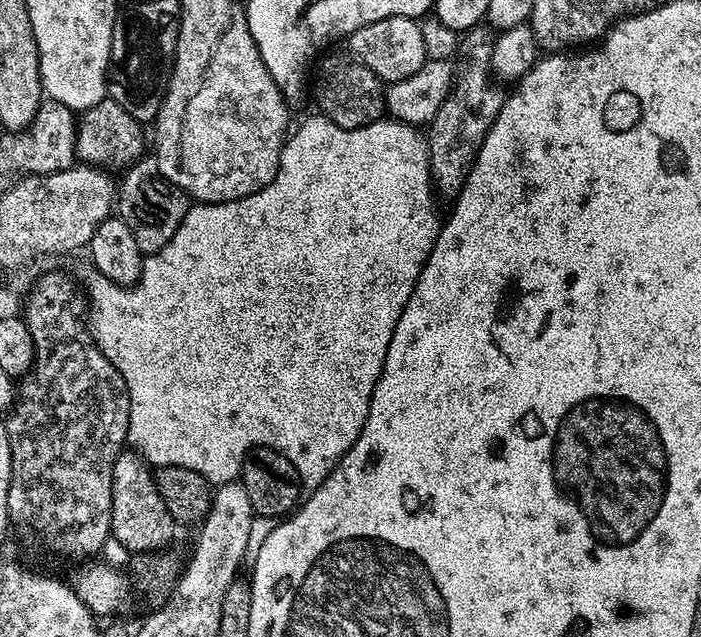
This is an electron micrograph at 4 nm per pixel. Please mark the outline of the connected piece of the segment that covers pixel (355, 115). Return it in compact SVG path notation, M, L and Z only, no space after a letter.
M324 56L315 61L310 76L310 96L316 99L319 111L328 120L343 128L366 126L372 120L381 119L385 111L382 81L355 56Z

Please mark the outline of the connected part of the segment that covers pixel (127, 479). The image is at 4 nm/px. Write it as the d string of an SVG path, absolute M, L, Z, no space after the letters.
M125 450L114 462L112 471L112 531L113 541L133 552L158 552L169 547L172 531L178 525L173 520L162 494L156 489L156 477L148 461L135 450Z

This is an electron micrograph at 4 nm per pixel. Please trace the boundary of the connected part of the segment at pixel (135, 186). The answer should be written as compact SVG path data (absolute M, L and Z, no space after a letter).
M148 154L135 161L123 173L124 181L118 184L118 215L130 226L134 242L138 242L141 253L151 254L162 250L170 238L176 236L182 218L188 215L190 197L169 177L158 170L155 155Z

